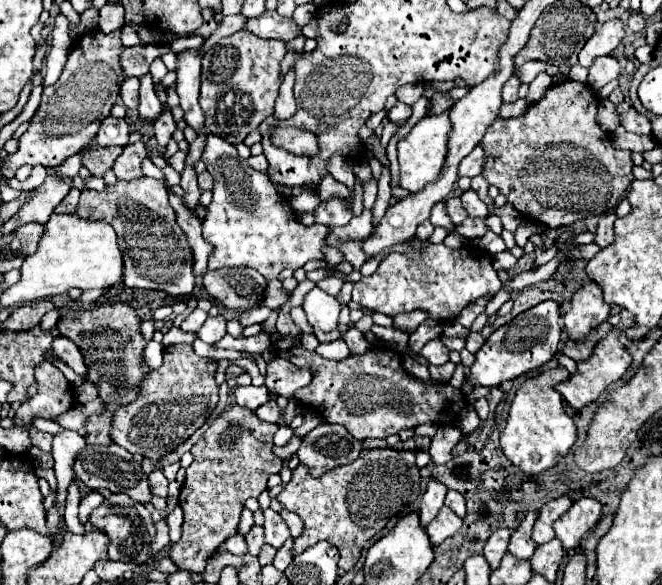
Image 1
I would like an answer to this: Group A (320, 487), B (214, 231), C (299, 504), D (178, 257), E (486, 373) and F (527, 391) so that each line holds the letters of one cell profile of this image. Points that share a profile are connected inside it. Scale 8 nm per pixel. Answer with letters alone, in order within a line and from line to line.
A C
B
D
E
F

